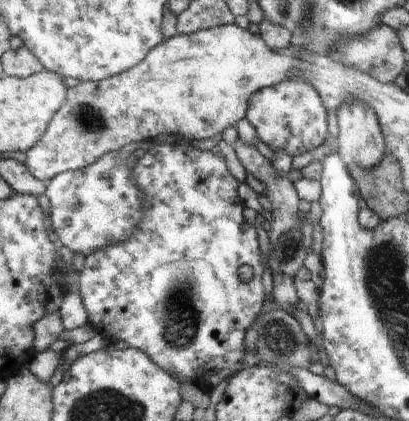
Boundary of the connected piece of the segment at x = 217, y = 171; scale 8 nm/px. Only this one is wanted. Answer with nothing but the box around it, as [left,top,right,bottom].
[79,141,266,392]

